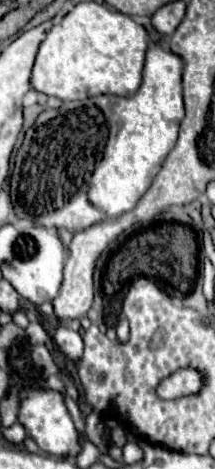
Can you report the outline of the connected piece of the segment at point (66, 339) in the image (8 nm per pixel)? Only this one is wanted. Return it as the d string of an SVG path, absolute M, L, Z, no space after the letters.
M59 325L57 327L57 333L55 333L55 339L57 339L57 345L61 349L63 355L67 355L69 359L81 359L83 355L83 339L77 331L69 329L67 325Z

